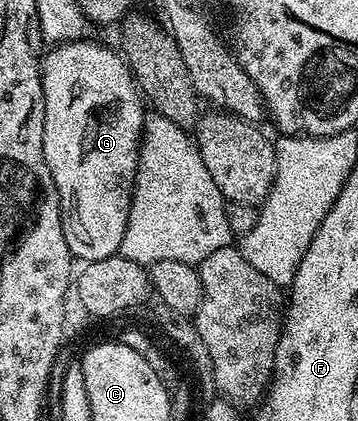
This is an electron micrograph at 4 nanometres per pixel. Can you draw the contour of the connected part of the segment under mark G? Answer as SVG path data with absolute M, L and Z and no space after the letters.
M91 38L54 45L42 57L41 67L45 98L43 153L61 202L65 242L72 257L79 259L80 256L80 261L109 258L118 253L129 222L131 191L135 188L139 145L143 139L144 97L124 57L115 48L94 44Z

